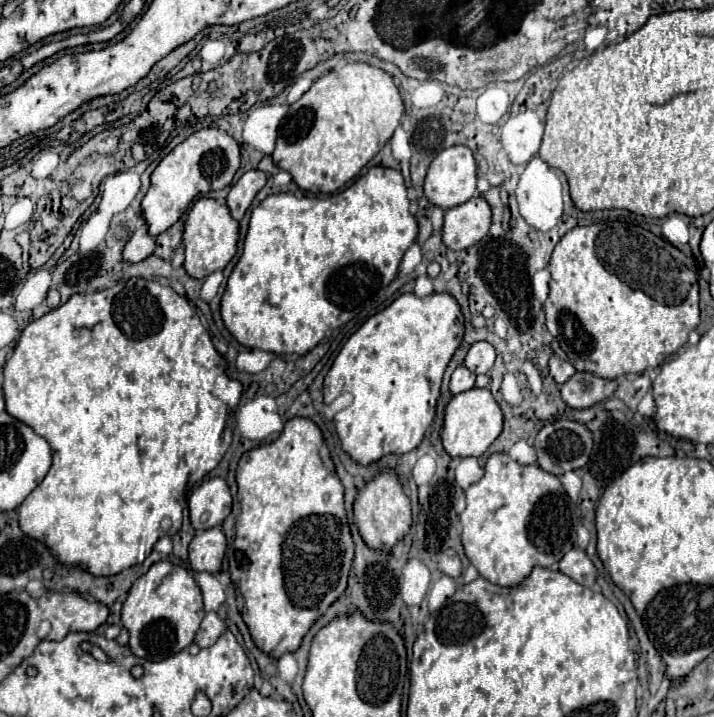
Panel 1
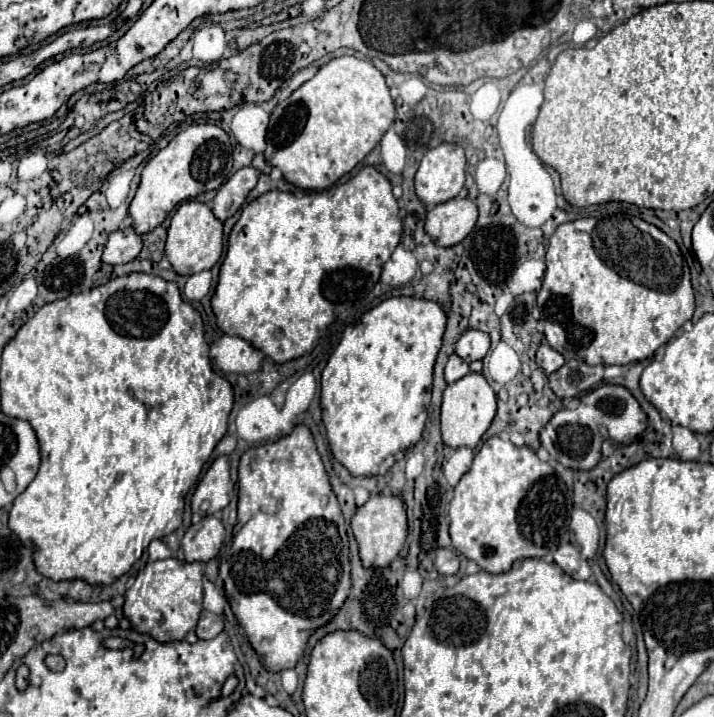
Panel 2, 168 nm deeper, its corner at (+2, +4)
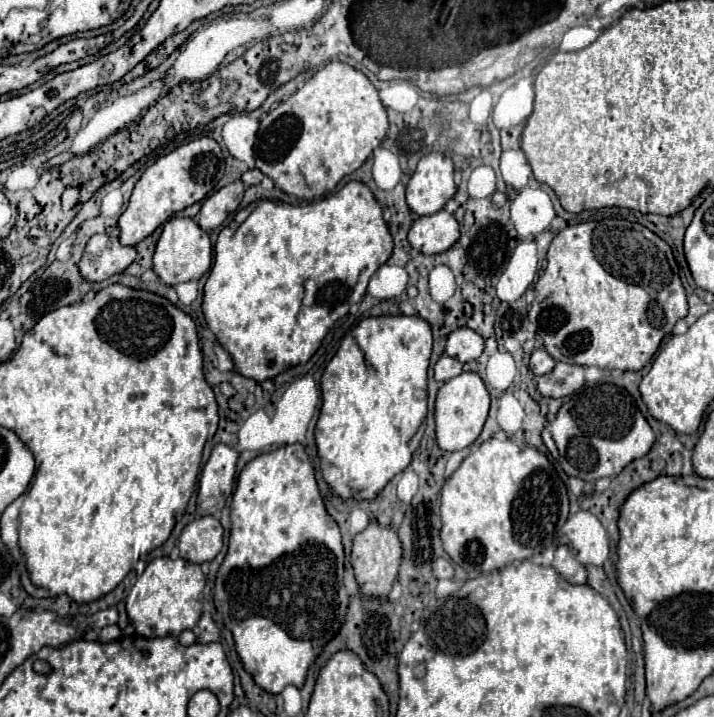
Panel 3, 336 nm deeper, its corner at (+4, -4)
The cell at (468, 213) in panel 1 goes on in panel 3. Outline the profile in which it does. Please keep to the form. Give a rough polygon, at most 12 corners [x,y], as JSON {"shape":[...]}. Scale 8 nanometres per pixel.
{"shape":[[446,209],[418,217],[410,245],[426,255],[460,239],[460,225]]}

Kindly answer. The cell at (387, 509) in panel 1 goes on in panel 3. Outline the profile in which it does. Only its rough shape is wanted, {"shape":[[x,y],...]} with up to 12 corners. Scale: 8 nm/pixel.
{"shape":[[374,521],[354,537],[352,567],[364,595],[386,597],[402,543]]}

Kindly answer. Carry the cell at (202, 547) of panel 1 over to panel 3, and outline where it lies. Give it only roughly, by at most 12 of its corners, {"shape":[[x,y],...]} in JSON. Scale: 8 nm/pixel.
{"shape":[[216,517],[188,523],[178,539],[180,557],[212,561],[222,549]]}

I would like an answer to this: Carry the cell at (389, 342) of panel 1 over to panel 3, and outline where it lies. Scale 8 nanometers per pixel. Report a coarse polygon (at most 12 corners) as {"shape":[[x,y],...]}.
{"shape":[[360,321],[322,375],[316,447],[340,497],[410,465],[432,329]]}

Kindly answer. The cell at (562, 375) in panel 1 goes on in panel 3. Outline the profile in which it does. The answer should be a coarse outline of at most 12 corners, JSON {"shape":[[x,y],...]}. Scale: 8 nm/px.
{"shape":[[544,349],[532,353],[530,369],[536,377],[556,365]]}

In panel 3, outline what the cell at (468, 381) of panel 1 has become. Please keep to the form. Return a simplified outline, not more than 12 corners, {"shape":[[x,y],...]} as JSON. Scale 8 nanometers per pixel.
{"shape":[[444,355],[434,367],[438,383],[462,373],[462,363]]}

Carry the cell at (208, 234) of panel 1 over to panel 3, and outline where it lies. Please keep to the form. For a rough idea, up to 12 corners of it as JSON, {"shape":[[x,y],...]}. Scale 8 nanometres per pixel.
{"shape":[[190,217],[164,223],[154,271],[166,285],[200,279],[210,235]]}

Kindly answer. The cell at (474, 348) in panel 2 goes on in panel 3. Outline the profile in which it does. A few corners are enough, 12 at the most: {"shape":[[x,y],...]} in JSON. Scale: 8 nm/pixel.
{"shape":[[472,329],[448,335],[446,353],[460,363],[478,359],[484,339]]}

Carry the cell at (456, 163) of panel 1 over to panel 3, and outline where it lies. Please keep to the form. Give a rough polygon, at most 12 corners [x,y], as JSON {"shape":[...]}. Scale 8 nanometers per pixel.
{"shape":[[444,153],[418,161],[408,181],[416,215],[444,209],[456,195],[454,163]]}

